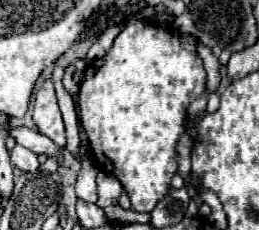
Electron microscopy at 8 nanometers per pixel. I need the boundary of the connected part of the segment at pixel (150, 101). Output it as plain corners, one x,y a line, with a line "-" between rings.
133,19
117,35
109,53
85,69
85,77
77,95
79,119
87,133
91,157
99,171
113,173
131,199
137,213
149,213
167,195
173,175
179,171
177,143
185,133
189,105
205,93
207,73
203,59
181,45
179,35
171,27
147,25

